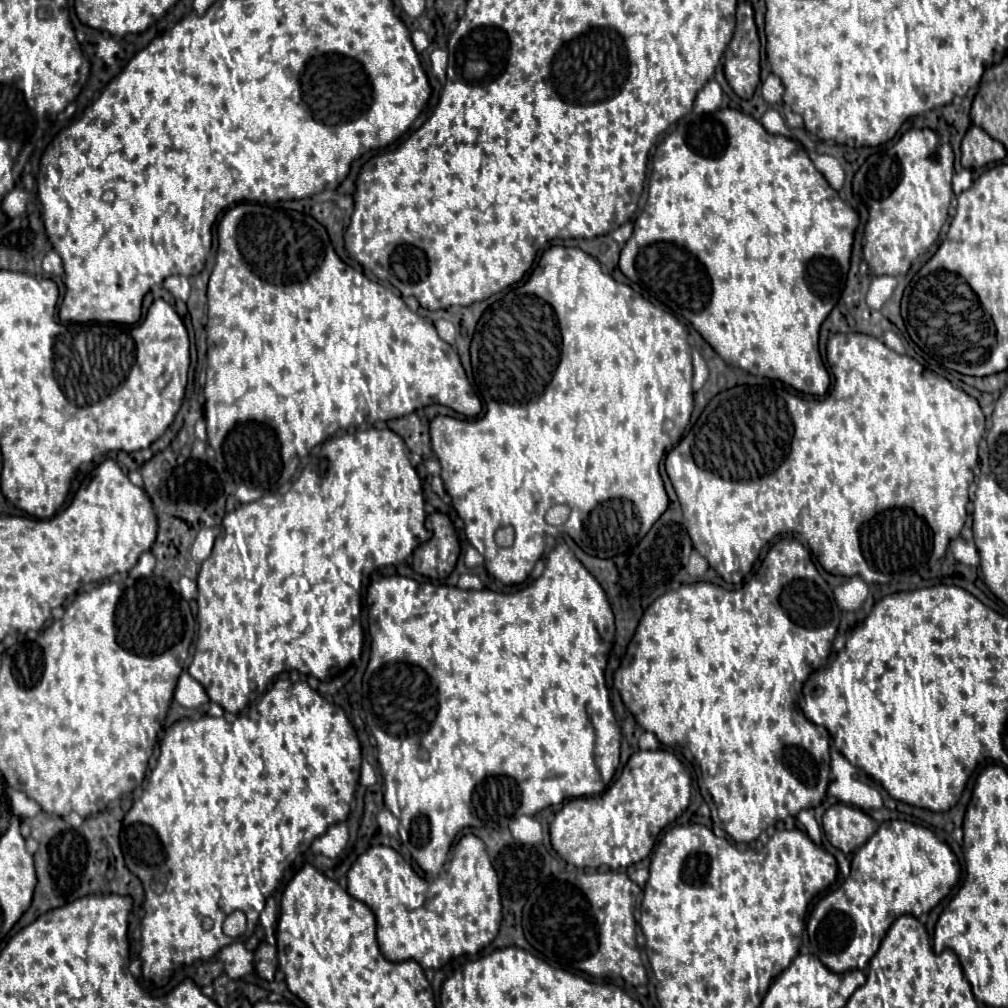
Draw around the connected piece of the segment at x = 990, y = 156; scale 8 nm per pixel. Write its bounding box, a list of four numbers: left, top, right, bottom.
[962,125,1006,169]

